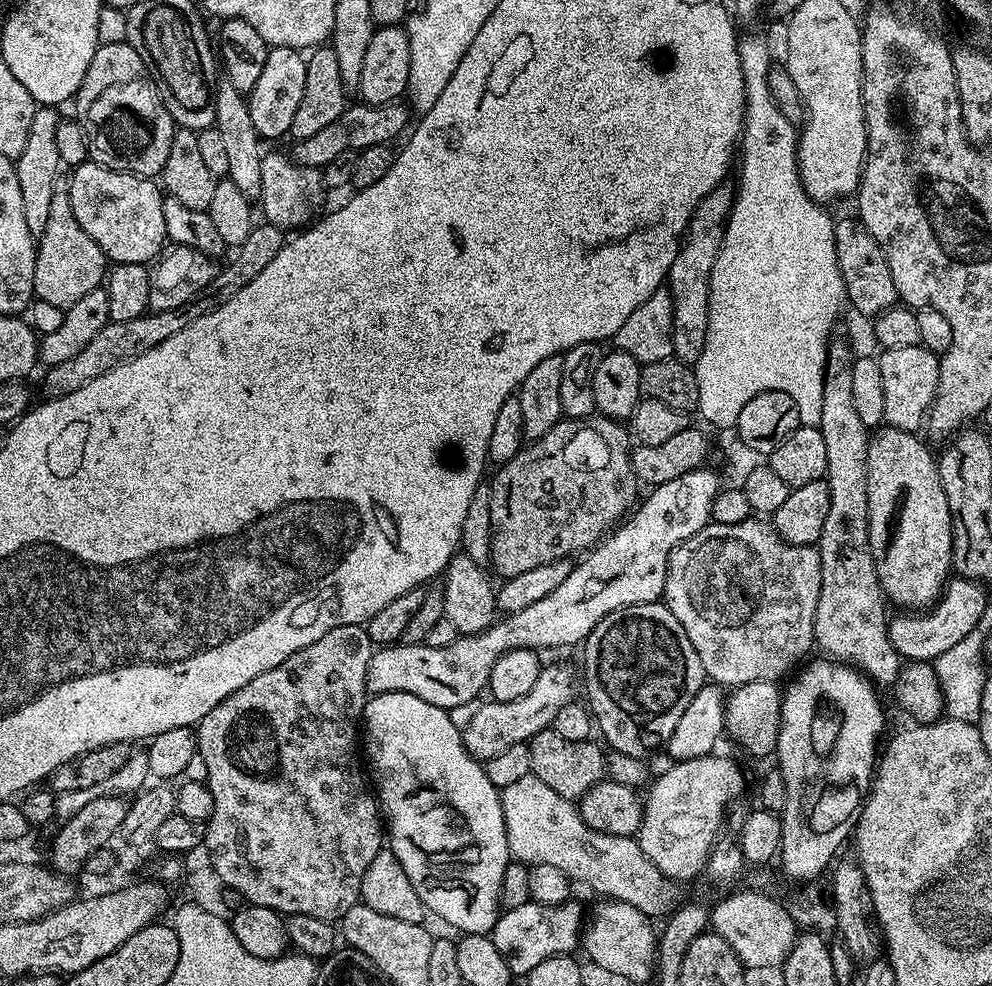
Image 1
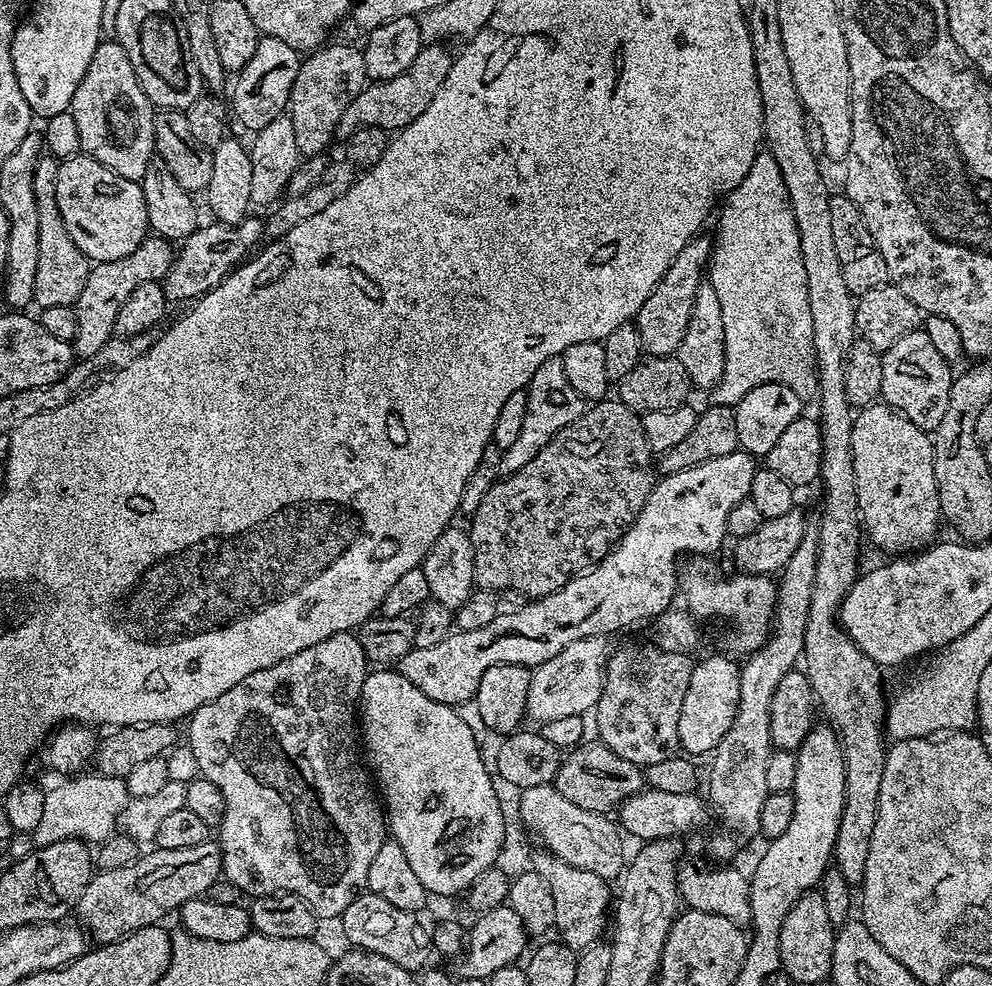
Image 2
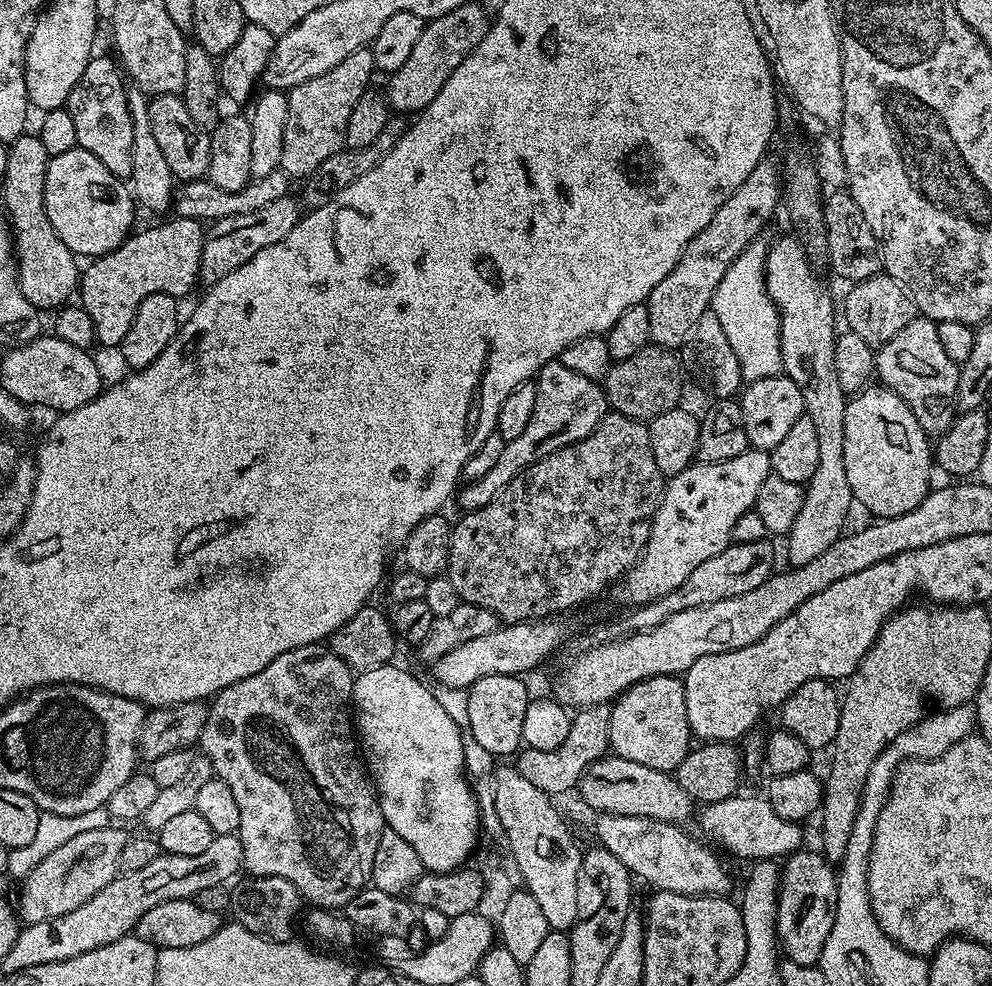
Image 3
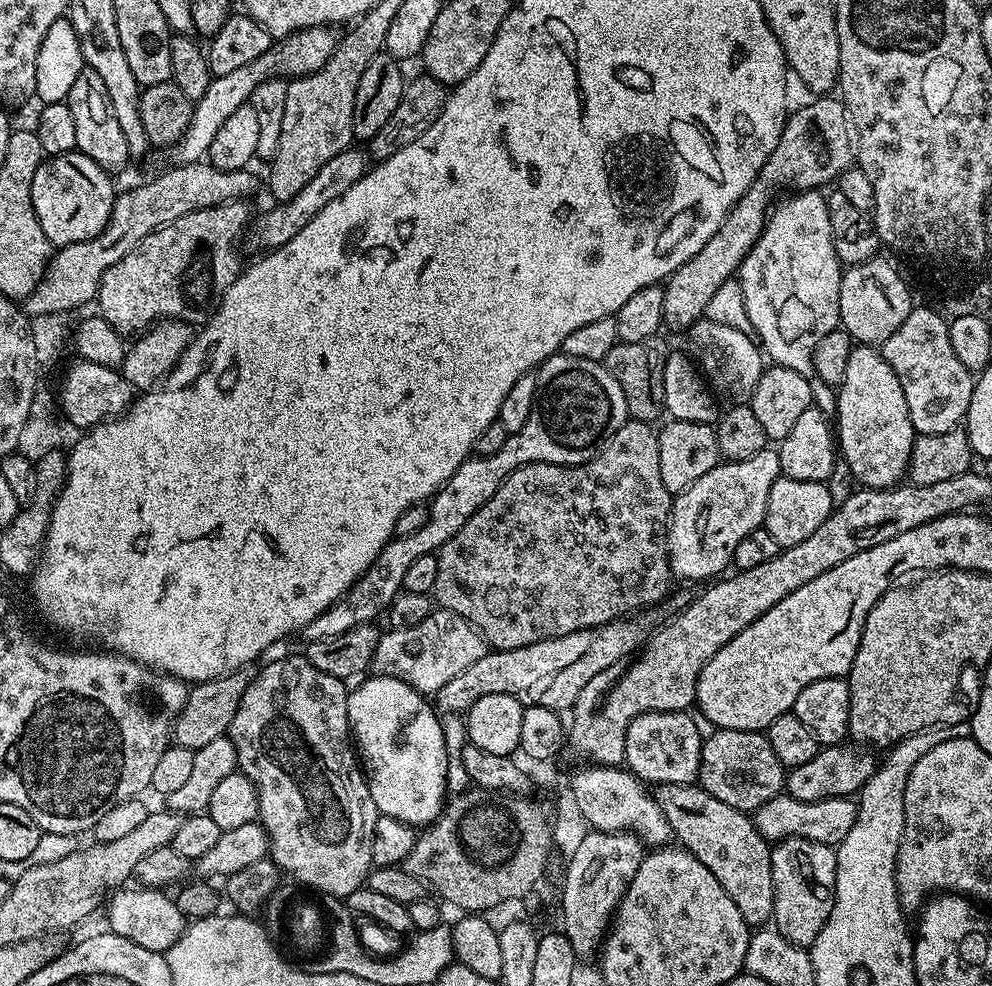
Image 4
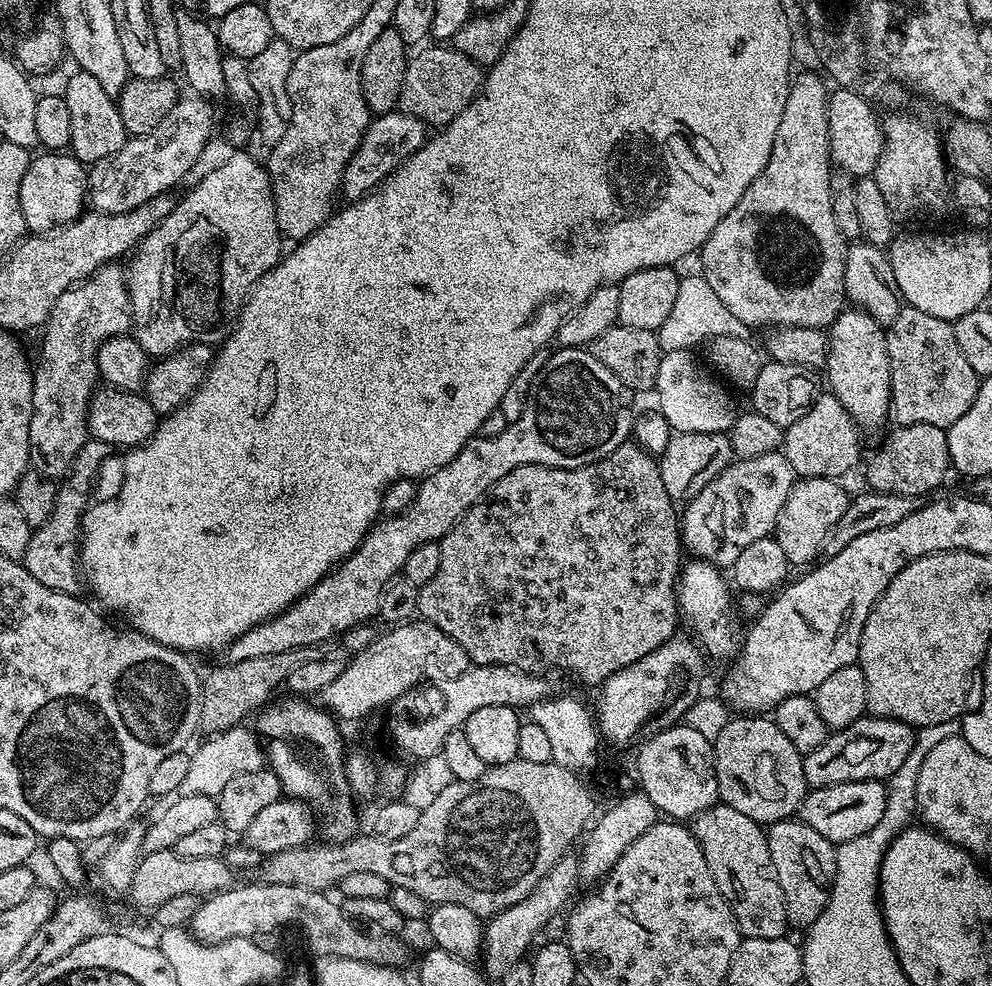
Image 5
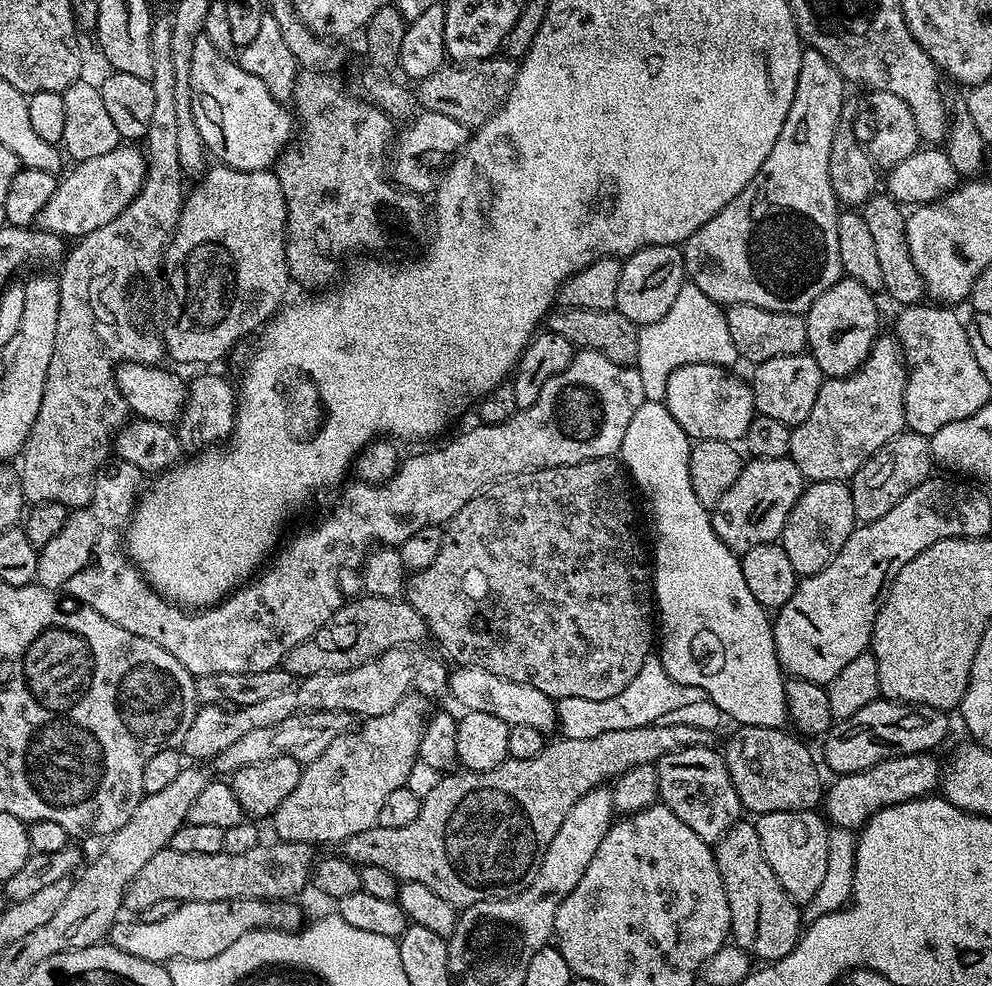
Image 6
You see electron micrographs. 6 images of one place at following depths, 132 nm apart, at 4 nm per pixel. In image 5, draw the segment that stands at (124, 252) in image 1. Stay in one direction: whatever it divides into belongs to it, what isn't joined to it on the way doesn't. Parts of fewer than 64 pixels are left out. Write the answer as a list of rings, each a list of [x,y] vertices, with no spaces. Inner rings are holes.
[[[56,150],[40,155],[44,156],[33,158],[20,183],[22,218],[26,218],[28,232],[32,234],[53,232],[63,224],[73,224],[85,211],[89,199],[86,168],[75,156]]]

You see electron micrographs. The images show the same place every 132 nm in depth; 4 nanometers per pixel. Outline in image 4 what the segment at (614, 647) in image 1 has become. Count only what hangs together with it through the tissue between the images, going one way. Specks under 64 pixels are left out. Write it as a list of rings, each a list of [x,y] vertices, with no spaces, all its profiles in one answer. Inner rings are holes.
[[[687,711],[647,712],[634,718],[626,730],[627,771],[648,786],[697,783],[704,740],[688,715]]]

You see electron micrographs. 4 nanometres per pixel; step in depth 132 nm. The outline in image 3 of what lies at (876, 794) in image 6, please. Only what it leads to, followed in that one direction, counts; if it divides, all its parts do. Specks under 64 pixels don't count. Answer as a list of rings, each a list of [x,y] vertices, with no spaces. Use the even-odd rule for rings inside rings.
[[[735,794],[724,801],[706,804],[699,809],[700,828],[709,836],[707,839],[713,845],[721,844],[730,855],[741,856],[747,862],[787,858],[792,853],[801,851],[803,844],[800,843],[804,840],[804,832],[797,821],[782,818],[763,795],[742,795]]]

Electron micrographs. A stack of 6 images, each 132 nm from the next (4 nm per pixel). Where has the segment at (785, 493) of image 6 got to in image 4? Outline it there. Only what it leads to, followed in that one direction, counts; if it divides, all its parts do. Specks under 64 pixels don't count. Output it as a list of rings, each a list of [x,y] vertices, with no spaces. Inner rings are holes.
[[[769,446],[749,460],[721,462],[714,470],[710,470],[710,474],[702,474],[702,478],[698,478],[694,486],[684,492],[675,493],[666,541],[668,564],[672,567],[673,577],[680,579],[681,576],[684,580],[709,579],[708,581],[719,577],[725,571],[723,568],[732,564],[732,555],[734,550],[738,550],[738,542],[742,542],[746,534],[763,525],[770,488],[781,474],[780,453],[775,447]]]

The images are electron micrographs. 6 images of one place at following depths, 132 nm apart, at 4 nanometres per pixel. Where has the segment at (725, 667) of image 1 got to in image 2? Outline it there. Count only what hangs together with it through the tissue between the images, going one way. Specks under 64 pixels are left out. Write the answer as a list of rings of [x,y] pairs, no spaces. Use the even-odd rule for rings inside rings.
[[[692,558],[687,561],[689,564],[685,568],[683,565],[682,575],[678,580],[682,600],[684,596],[683,607],[701,621],[725,620],[732,627],[732,632],[724,636],[724,644],[729,648],[727,651],[737,652],[732,654],[747,658],[768,640],[772,618],[776,614],[777,581],[772,576],[747,574],[735,574],[736,576],[730,577],[729,580],[723,580],[719,570],[708,560],[711,559]]]

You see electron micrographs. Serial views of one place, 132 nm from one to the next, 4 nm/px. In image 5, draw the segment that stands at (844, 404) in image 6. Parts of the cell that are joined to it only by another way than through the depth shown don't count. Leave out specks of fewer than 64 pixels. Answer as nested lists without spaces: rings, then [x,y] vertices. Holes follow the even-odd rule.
[[[821,394],[817,400],[788,428],[784,429],[782,455],[790,462],[797,477],[827,476],[844,478],[844,475],[860,460],[861,429],[856,427],[842,402],[831,394]]]

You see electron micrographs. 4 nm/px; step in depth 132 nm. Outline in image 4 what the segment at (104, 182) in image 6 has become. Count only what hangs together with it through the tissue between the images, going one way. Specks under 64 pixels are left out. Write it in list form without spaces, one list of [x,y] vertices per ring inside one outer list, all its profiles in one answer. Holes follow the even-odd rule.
[[[328,26],[295,32],[294,35],[275,43],[266,54],[262,54],[261,58],[255,59],[249,65],[235,69],[233,73],[215,77],[207,87],[206,93],[193,105],[191,126],[185,130],[180,140],[171,145],[168,152],[173,158],[171,161],[176,164],[201,163],[207,157],[210,143],[214,140],[214,135],[218,134],[222,123],[244,104],[249,103],[257,86],[262,82],[305,76],[321,69],[329,61],[330,54],[338,43],[337,35],[334,36],[333,32],[335,31]]]

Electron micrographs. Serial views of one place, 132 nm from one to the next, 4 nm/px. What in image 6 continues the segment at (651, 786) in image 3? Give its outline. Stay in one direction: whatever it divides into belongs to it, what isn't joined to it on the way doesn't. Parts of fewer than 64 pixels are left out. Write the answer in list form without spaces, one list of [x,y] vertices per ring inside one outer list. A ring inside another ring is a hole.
[[[737,822],[722,839],[714,845],[718,874],[724,883],[726,898],[732,915],[731,939],[737,948],[747,952],[749,957],[760,959],[760,962],[775,962],[782,959],[790,950],[794,950],[796,941],[802,935],[802,912],[797,901],[791,900],[786,890],[778,882],[774,870],[770,870],[770,862],[766,862],[766,854],[762,850],[762,842],[758,842],[758,830],[755,823]]]

